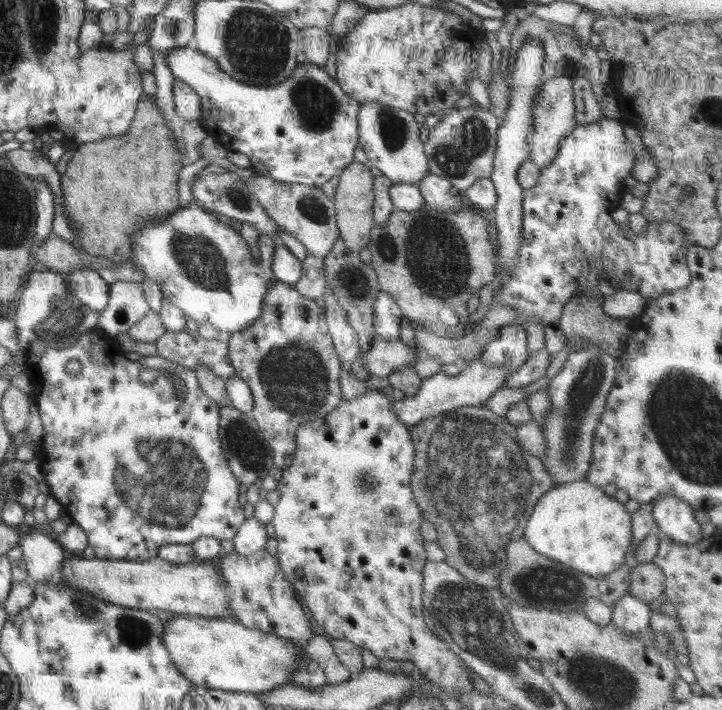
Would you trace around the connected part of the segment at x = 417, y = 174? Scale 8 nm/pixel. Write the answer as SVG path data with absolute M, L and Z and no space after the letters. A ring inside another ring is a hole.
M361 102L357 114L358 145L364 150L370 166L376 166L394 183L414 183L429 172L424 143L420 141L420 127L413 114L398 107L379 102Z

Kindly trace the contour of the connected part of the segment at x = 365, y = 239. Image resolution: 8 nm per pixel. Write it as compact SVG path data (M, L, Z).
M355 159L342 171L333 198L336 209L336 220L340 239L350 252L360 254L360 250L368 246L371 231L375 228L373 221L373 180L369 164L360 163Z

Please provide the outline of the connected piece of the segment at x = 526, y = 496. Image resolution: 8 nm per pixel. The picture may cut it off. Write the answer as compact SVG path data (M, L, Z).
M484 404L478 406L461 406L460 408L444 411L433 417L421 420L418 424L408 426L410 436L412 436L411 441L415 448L414 470L411 474L409 484L411 485L414 500L422 512L422 518L437 526L437 543L445 552L445 563L455 568L472 586L490 591L493 589L498 590L499 574L503 570L506 570L507 546L509 542L523 538L525 526L534 510L534 506L536 506L535 504L542 494L554 486L552 478L550 478L547 470L543 466L543 462L519 445L518 433L515 432L515 427L508 419L494 414L492 409L485 407Z

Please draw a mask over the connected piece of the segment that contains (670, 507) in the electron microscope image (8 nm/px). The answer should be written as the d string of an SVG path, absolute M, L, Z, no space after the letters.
M666 495L658 497L653 503L653 518L657 531L670 540L678 541L683 545L693 545L702 540L701 526L696 521L693 508L682 499Z

